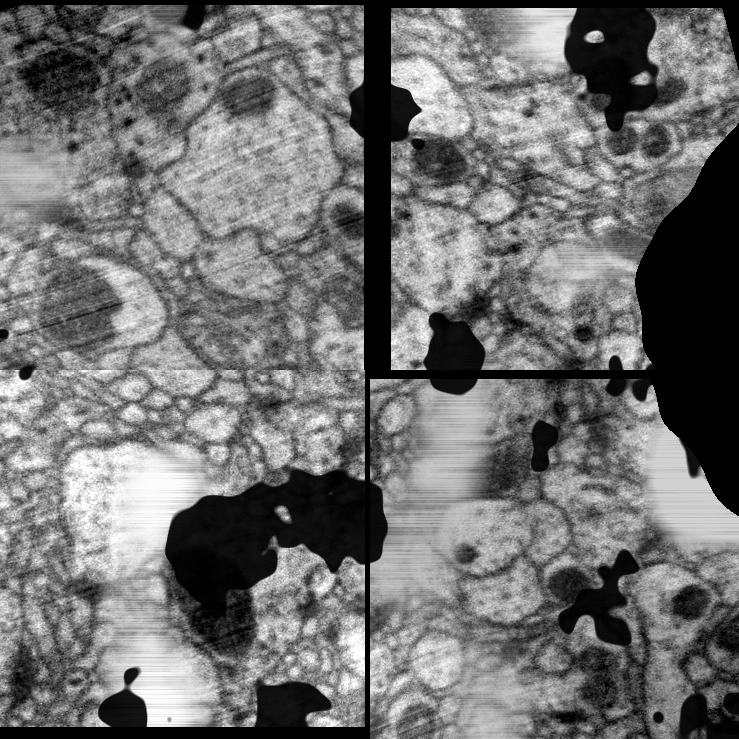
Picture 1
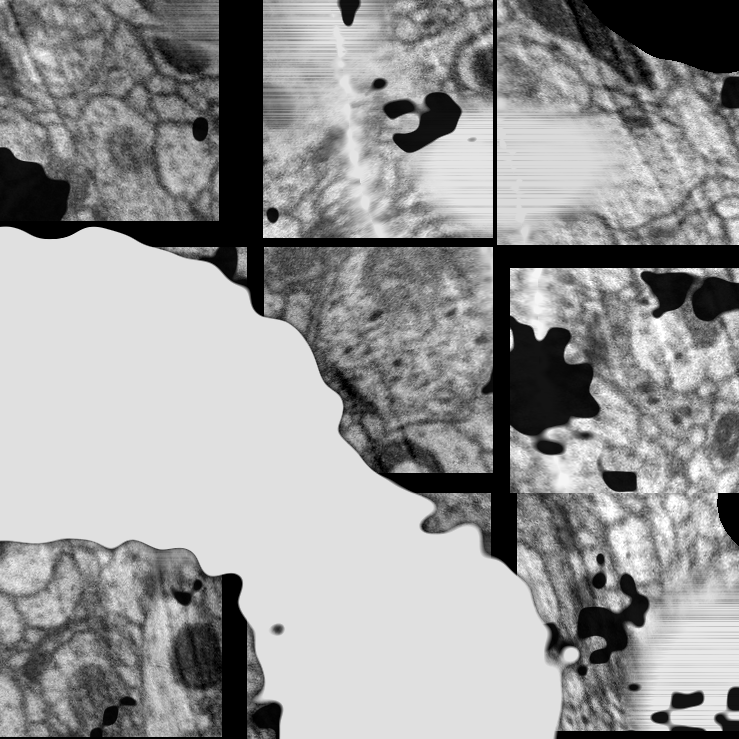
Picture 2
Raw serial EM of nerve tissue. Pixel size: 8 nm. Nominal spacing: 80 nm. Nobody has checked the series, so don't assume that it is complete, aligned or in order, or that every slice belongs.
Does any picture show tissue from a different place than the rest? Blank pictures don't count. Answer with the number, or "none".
none

